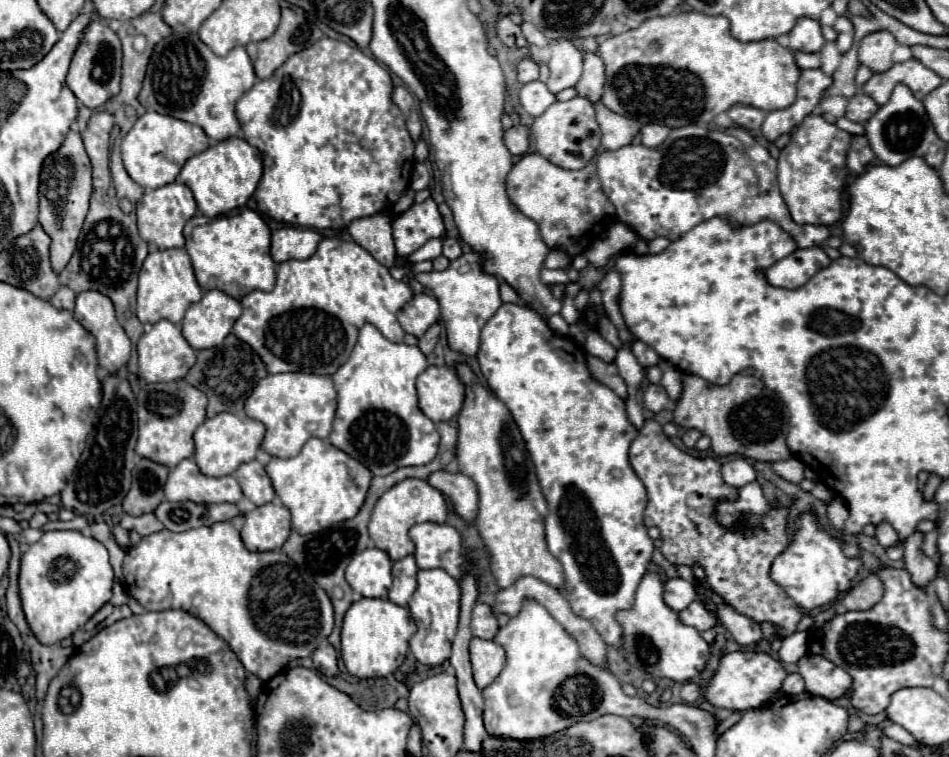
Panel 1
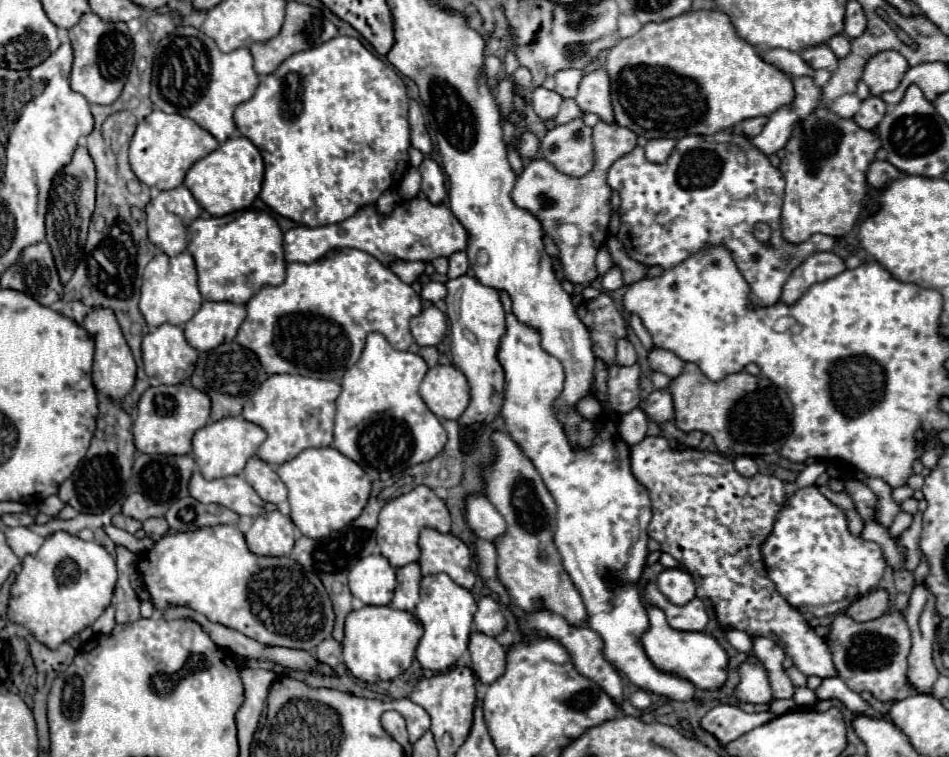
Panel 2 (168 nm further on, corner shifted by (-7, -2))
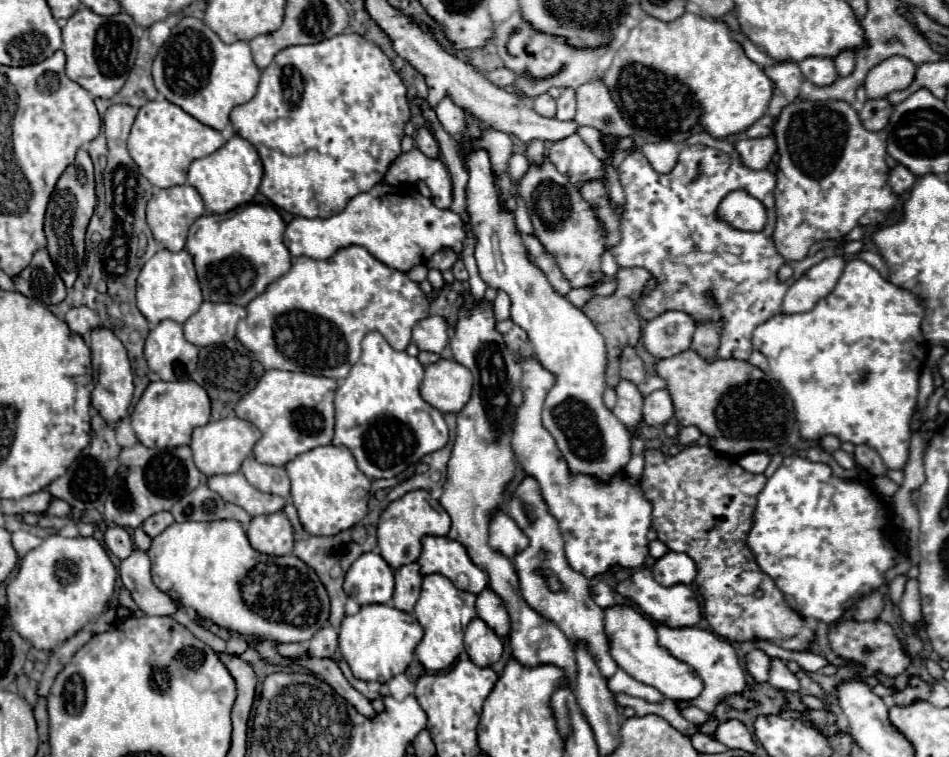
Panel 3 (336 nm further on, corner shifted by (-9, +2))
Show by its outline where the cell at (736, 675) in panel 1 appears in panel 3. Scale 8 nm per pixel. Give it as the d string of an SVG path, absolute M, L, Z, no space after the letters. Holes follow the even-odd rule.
M752 650L748 656L746 656L746 666L748 666L748 672L752 674L752 678L756 682L766 682L768 680L768 666L770 666L770 658L762 652L762 650Z

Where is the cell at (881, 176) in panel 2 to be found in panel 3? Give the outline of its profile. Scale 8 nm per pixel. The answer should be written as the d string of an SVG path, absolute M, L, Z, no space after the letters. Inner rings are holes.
M898 164L896 168L892 168L890 176L888 176L888 184L890 184L890 188L896 194L902 194L902 192L910 190L912 184L914 184L914 180L916 180L916 176L908 168L904 168L902 164Z

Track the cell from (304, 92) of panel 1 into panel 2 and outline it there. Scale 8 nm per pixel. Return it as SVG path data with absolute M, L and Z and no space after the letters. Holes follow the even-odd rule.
M336 36L316 48L304 50L304 52L296 52L292 56L288 56L272 74L264 76L264 80L260 82L260 86L256 88L256 94L240 104L234 112L234 122L238 132L252 140L252 144L256 144L256 148L260 148L260 154L264 158L264 182L262 182L262 192L260 198L264 204L268 204L274 212L278 212L280 216L286 216L298 224L304 226L326 226L326 224L336 224L336 222L344 222L346 218L350 218L358 208L366 206L366 204L374 204L380 194L388 188L394 188L404 172L410 166L408 160L408 146L410 146L410 128L408 128L408 96L406 96L406 86L402 82L402 78L398 76L398 72L382 62L376 54L372 54L358 38L350 38L350 36Z

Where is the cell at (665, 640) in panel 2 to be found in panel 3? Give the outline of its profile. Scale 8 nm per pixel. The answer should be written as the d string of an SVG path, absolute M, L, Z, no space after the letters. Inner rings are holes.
M658 624L656 632L658 632L658 644L662 648L666 648L678 660L686 662L704 680L704 692L692 704L710 714L710 720L706 724L698 726L698 730L702 734L712 736L712 732L718 726L718 720L714 718L714 706L720 700L724 700L726 696L742 692L744 686L746 686L746 678L744 678L744 672L742 672L742 668L738 664L734 648L726 640L722 640L716 634L712 634L708 630L702 630L702 628L670 628L666 624Z

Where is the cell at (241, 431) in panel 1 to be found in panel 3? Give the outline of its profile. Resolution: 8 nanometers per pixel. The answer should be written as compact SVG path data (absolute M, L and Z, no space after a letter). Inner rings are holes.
M228 416L218 422L212 420L202 428L194 428L190 448L194 454L196 466L204 476L232 474L232 472L238 472L242 466L242 460L252 454L252 448L260 440L260 436L262 432L258 432L258 428L254 428L254 424L250 424L248 420L242 420L238 416Z

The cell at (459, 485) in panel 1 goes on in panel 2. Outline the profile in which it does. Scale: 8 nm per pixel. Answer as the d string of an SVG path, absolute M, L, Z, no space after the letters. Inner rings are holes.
M468 496L466 498L466 522L470 530L488 542L494 542L506 532L506 522L498 510L490 504L486 496Z

